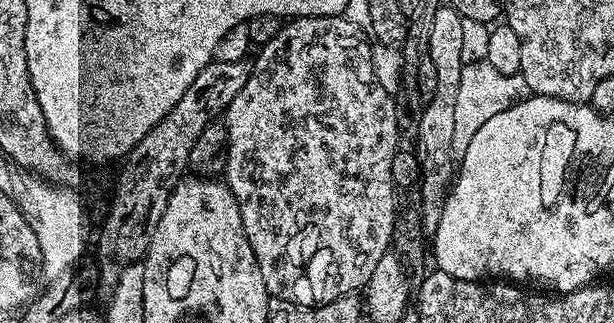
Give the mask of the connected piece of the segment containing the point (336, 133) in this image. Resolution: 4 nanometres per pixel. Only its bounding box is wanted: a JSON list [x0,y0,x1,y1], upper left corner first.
[225,16,400,304]

